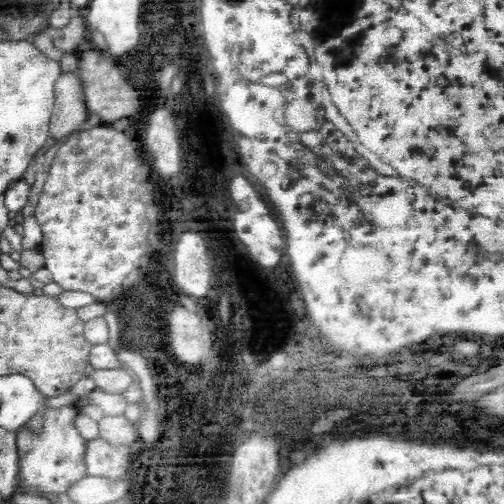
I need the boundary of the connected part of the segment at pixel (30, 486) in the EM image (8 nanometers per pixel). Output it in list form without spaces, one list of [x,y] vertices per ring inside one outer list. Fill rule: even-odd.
[[[74,404],[58,408],[43,405],[39,409],[39,414],[42,414],[44,407],[43,431],[40,423],[39,429],[30,429],[28,425],[23,425],[15,432],[19,472],[16,492],[38,495],[42,492],[58,494],[68,491],[72,484],[86,476],[86,440],[74,424],[79,409]]]

